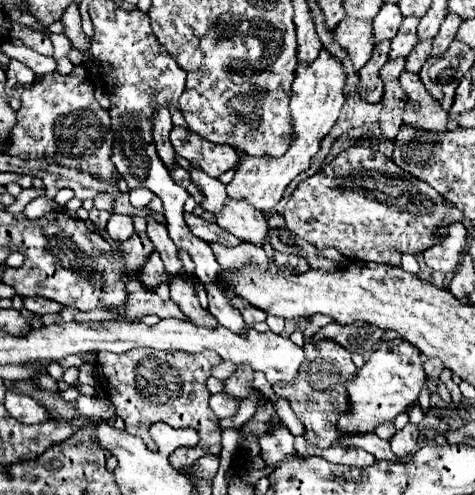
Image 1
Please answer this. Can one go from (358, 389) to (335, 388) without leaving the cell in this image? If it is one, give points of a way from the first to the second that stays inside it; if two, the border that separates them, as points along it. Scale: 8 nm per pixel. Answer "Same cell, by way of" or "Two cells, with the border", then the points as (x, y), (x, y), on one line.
Two cells, with the border (340, 428), (338, 427), (339, 414), (349, 411), (346, 385), (348, 381), (352, 380), (352, 377), (356, 376), (358, 369)

